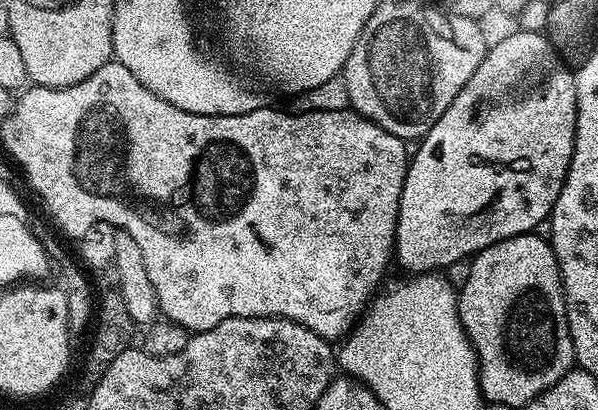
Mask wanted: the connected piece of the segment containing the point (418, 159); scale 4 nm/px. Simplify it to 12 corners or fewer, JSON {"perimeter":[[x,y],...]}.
{"perimeter":[[516,30],[411,155],[395,265],[551,219],[576,74]]}

